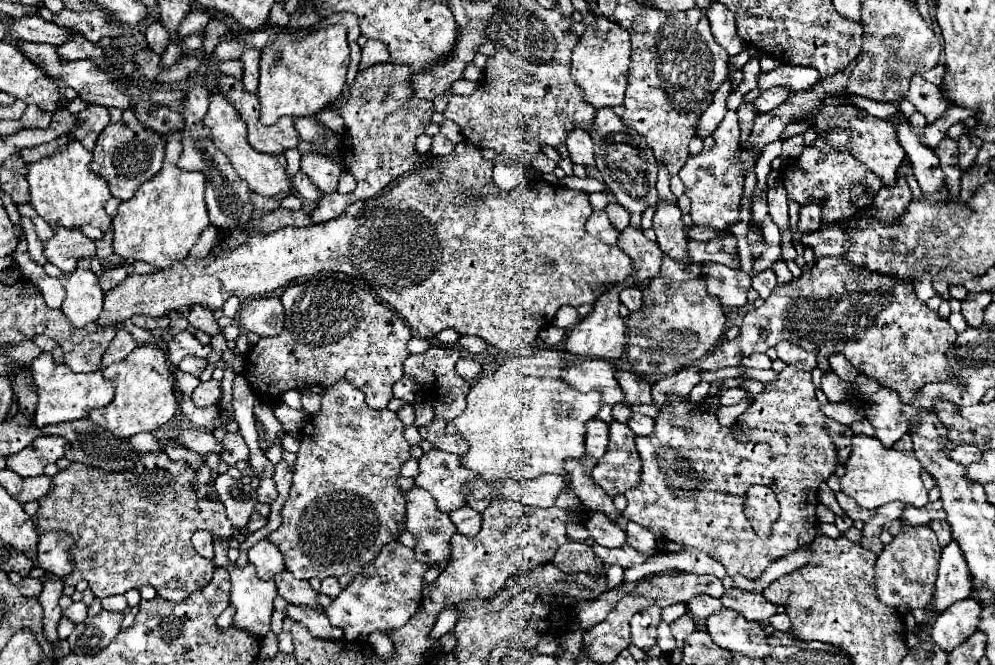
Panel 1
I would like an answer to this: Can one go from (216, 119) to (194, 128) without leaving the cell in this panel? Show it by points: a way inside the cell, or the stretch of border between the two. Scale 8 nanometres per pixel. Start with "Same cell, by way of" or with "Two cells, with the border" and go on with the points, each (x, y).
Two cells, with the border (210, 98), (210, 105), (203, 121), (207, 127), (211, 128), (211, 135), (217, 149), (220, 149), (226, 155), (234, 171)

